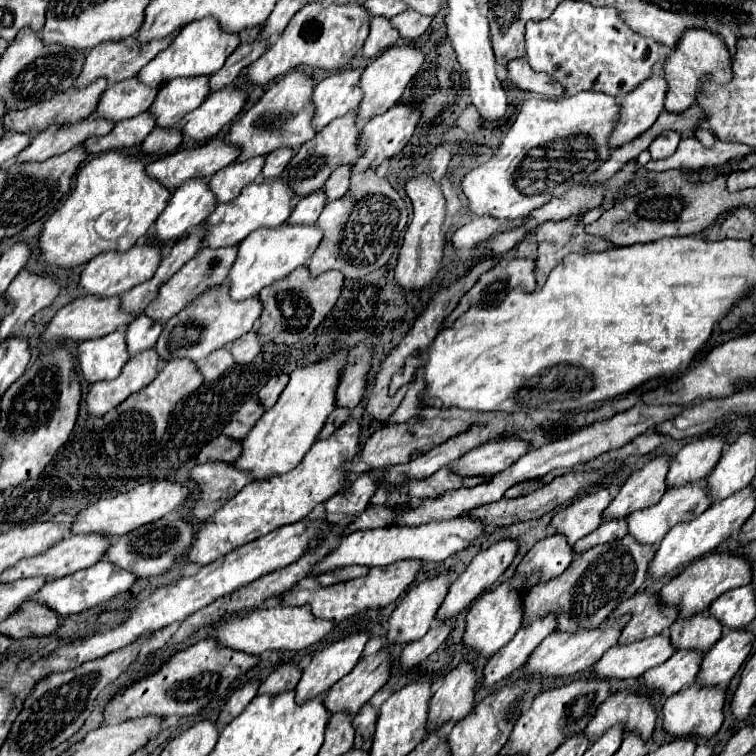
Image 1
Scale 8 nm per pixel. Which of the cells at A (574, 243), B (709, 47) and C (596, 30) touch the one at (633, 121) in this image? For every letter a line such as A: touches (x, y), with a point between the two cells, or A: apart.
A: apart
B: touches (666, 92)
C: touches (636, 86)

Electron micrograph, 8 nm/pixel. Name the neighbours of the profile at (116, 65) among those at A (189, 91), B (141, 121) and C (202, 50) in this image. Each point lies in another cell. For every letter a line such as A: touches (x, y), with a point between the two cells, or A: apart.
A: apart
B: apart
C: touches (155, 55)

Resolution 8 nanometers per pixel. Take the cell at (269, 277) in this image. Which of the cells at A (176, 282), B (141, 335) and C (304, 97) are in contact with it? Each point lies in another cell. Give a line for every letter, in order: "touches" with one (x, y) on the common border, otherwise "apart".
A: touches (232, 264)
B: apart
C: apart

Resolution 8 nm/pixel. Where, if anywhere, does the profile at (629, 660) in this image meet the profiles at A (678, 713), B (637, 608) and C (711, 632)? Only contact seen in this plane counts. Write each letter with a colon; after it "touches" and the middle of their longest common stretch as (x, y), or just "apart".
A: apart
B: touches (643, 639)
C: touches (671, 641)

